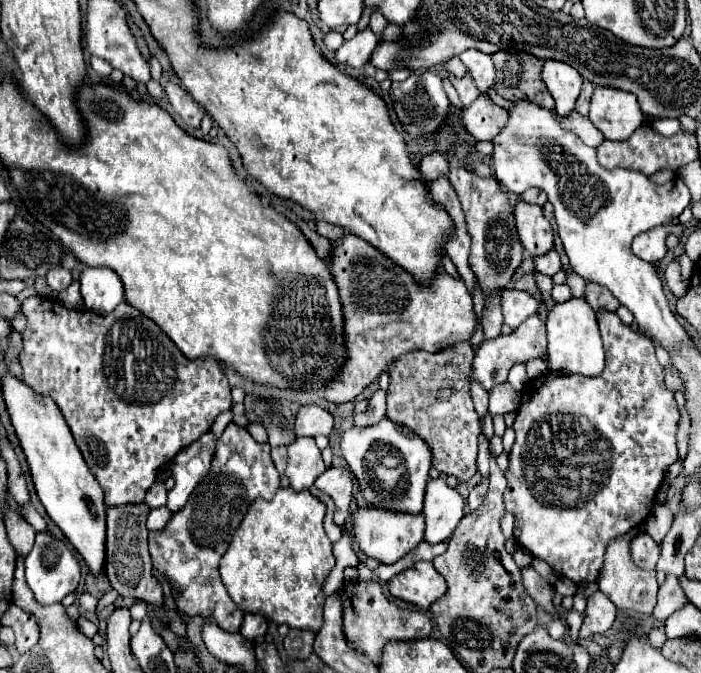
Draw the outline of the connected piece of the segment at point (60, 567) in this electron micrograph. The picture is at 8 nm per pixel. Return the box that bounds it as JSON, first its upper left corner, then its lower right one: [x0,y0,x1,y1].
[25,533,81,607]

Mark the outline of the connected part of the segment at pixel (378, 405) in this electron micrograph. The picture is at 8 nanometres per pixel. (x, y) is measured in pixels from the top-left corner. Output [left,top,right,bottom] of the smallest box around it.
[353,389,386,427]

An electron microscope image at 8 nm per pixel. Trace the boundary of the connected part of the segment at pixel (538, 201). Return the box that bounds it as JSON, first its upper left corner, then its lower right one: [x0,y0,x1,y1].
[521,189,547,205]

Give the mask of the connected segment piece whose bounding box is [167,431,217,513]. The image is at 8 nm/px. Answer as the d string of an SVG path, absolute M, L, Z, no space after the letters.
M207 431L197 441L193 441L193 445L187 445L185 449L181 449L181 453L177 453L171 463L175 485L167 493L167 509L175 513L187 503L195 485L211 469L213 449L217 449L217 437L213 431Z

